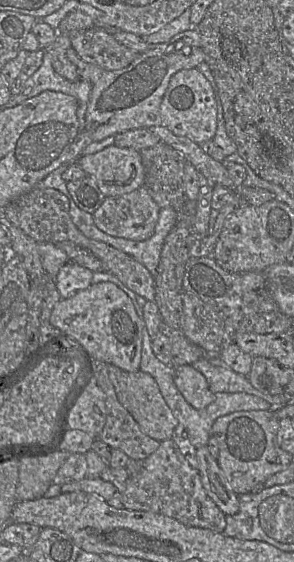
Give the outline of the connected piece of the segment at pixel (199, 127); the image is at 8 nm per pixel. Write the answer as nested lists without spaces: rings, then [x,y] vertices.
[[[197,68],[184,69],[175,73],[163,97],[160,113],[162,126],[177,136],[187,137],[198,144],[211,141],[217,130],[217,104],[210,82]]]

